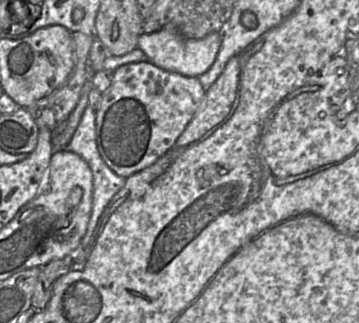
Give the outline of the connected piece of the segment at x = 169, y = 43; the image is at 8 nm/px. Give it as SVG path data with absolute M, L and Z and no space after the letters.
M172 25L164 26L152 34L142 33L138 38L138 48L148 58L148 61L168 72L178 73L186 77L199 77L214 63L221 45L219 32L208 34L202 39L186 39Z

